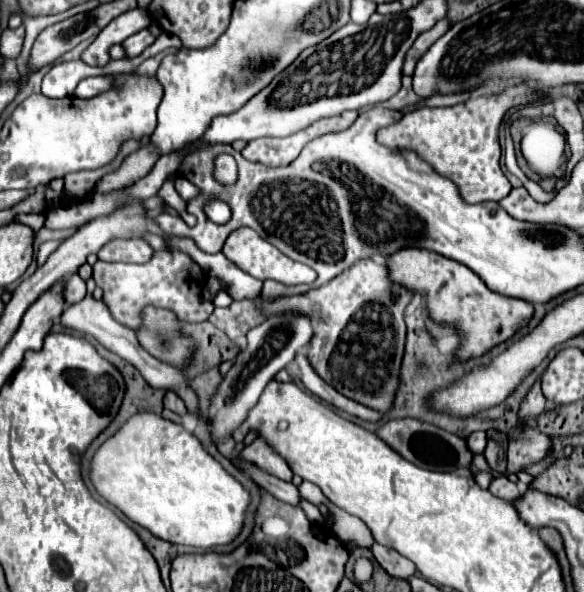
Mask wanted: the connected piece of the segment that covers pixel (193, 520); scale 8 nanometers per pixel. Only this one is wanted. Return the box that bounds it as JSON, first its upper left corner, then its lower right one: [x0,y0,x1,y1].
[92,413,250,549]

